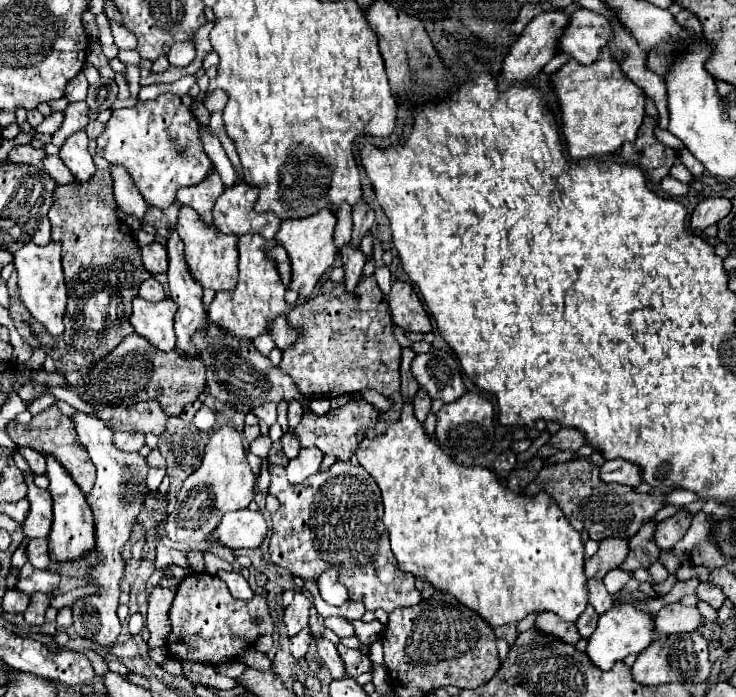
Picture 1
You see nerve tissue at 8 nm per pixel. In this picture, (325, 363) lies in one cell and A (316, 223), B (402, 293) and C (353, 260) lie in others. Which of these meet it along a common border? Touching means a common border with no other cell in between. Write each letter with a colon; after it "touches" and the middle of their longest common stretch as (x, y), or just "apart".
A: touches (314, 291)
B: touches (390, 310)
C: touches (354, 287)

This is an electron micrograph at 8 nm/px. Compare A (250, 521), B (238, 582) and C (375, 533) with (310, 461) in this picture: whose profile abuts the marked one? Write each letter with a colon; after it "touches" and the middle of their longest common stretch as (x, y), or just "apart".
A: apart
B: apart
C: touches (299, 482)

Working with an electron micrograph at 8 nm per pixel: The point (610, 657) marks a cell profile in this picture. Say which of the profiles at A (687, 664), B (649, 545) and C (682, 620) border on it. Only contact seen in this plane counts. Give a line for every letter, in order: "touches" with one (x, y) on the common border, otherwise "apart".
A: touches (648, 646)
B: apart
C: touches (654, 626)

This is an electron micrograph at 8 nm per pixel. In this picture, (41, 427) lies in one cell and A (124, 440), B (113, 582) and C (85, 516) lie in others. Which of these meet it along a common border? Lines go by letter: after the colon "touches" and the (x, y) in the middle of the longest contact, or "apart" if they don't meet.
A: apart
B: touches (86, 452)
C: touches (67, 471)

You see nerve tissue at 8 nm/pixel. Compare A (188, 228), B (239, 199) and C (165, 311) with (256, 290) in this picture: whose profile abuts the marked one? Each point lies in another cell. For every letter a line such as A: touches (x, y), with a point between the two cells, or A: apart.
A: touches (237, 269)
B: touches (258, 234)
C: apart

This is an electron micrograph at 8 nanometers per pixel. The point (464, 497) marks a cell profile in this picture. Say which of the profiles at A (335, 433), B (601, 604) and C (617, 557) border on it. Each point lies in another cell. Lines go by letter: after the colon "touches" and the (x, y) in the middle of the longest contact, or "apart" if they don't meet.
A: touches (359, 442)
B: touches (587, 590)
C: touches (583, 569)

